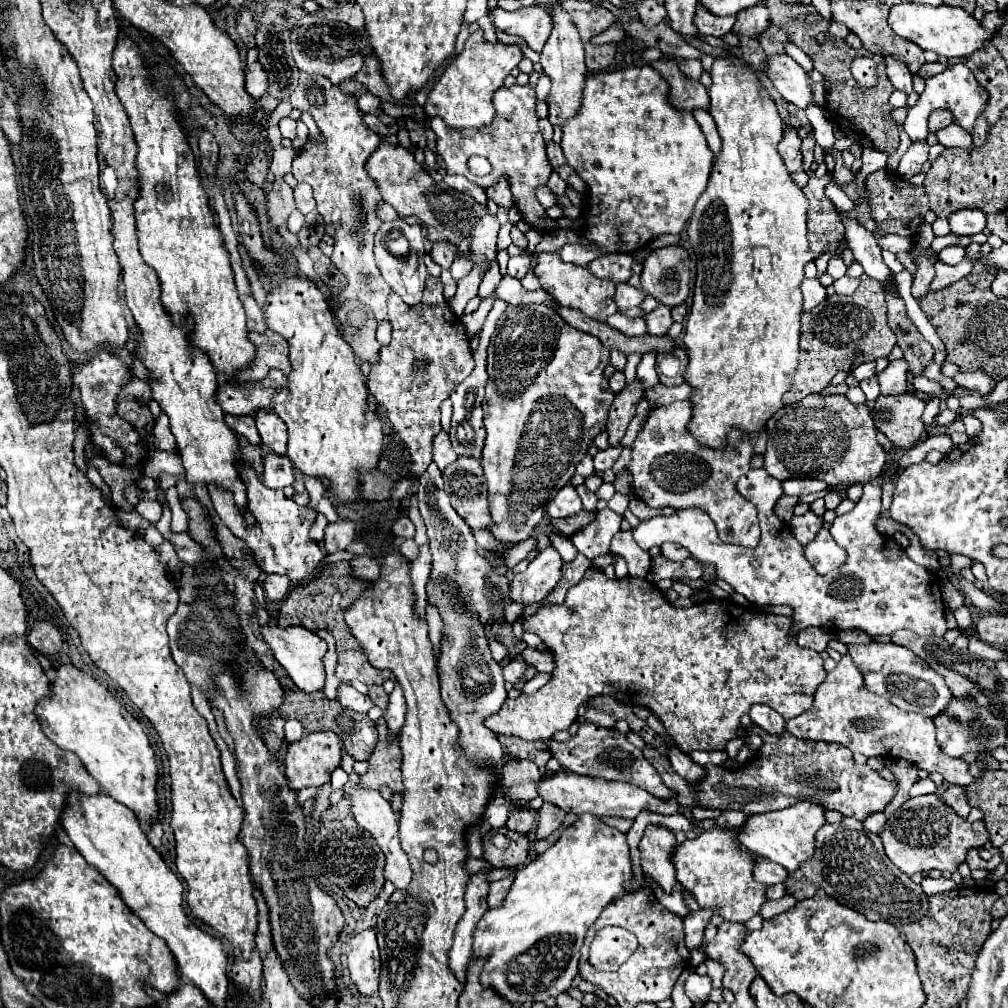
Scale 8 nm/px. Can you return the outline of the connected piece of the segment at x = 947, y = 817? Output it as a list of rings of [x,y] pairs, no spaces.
[[[922,795],[908,799],[900,805],[892,817],[888,817],[880,839],[888,859],[906,875],[922,873],[926,875],[932,869],[954,873],[960,863],[964,863],[970,847],[980,849],[988,841],[988,831],[984,821],[968,823],[960,819],[938,795]]]

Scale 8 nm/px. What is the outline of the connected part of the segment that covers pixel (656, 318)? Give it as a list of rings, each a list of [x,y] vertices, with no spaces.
[[[662,303],[652,313],[648,313],[644,319],[646,319],[650,335],[666,335],[670,325],[674,323],[670,317],[670,307],[666,307]]]

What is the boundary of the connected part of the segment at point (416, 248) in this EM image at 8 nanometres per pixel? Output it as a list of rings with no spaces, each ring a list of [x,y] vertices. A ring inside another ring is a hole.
[[[402,217],[396,221],[388,221],[384,223],[378,233],[376,233],[376,241],[374,241],[374,255],[376,255],[376,263],[382,271],[382,277],[386,279],[386,283],[390,285],[390,289],[402,297],[402,301],[406,305],[418,305],[418,301],[422,301],[422,291],[426,285],[426,265],[424,265],[424,235],[422,235],[422,227],[420,225],[408,225]],[[398,235],[404,235],[410,243],[410,253],[408,257],[396,257],[390,249],[388,249],[388,241],[398,239]]]

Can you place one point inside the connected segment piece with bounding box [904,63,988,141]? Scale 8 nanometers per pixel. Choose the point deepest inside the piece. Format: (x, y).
(956, 89)

